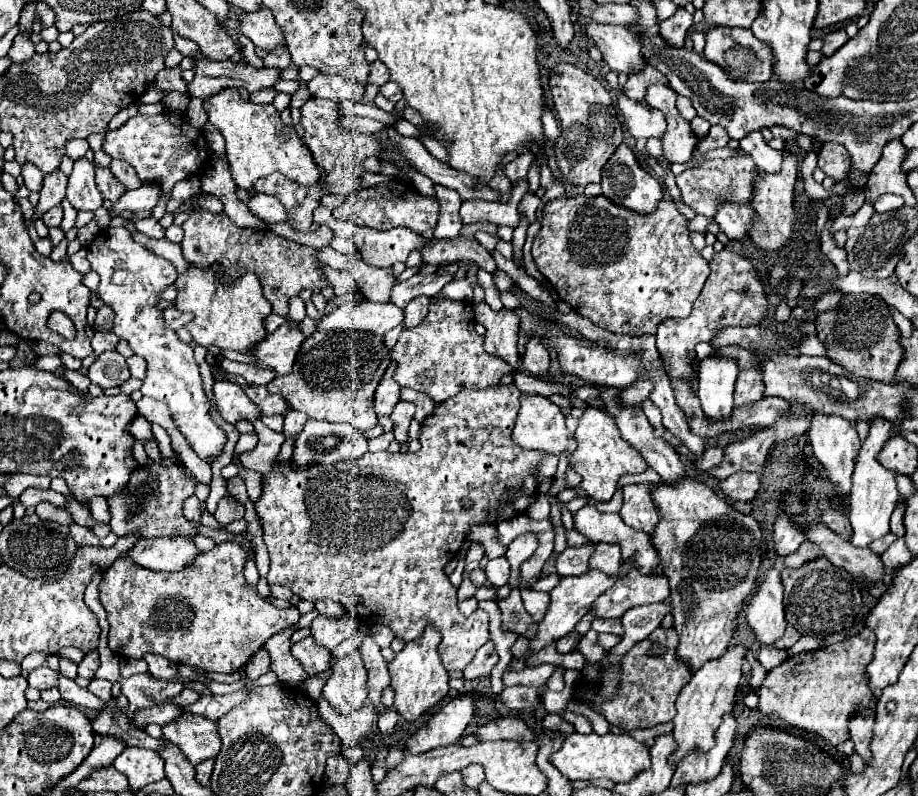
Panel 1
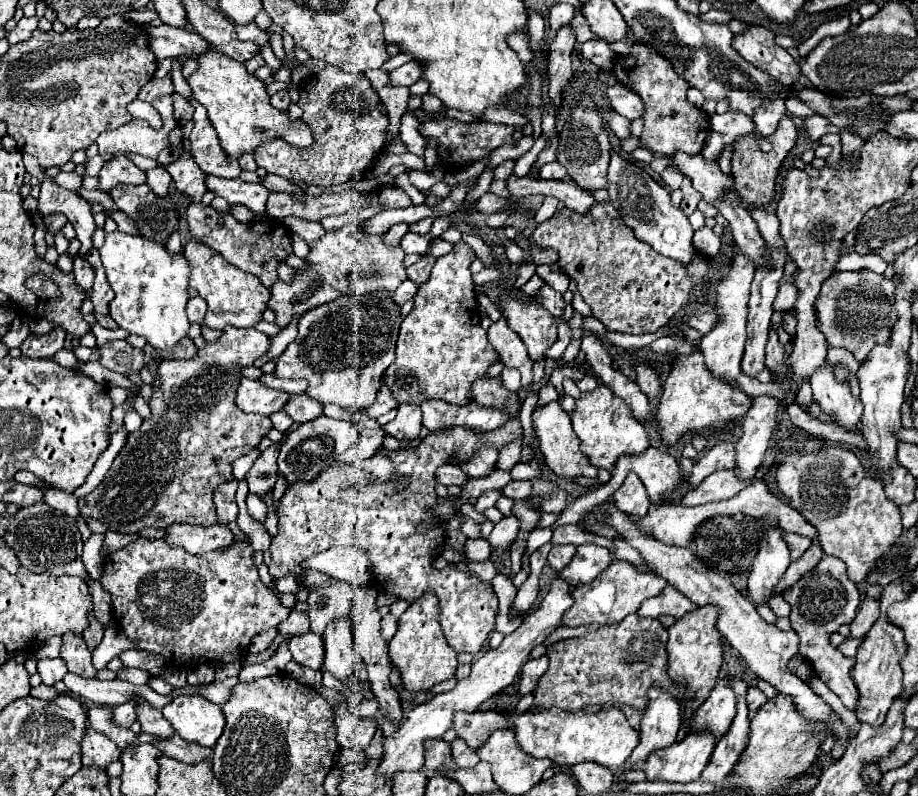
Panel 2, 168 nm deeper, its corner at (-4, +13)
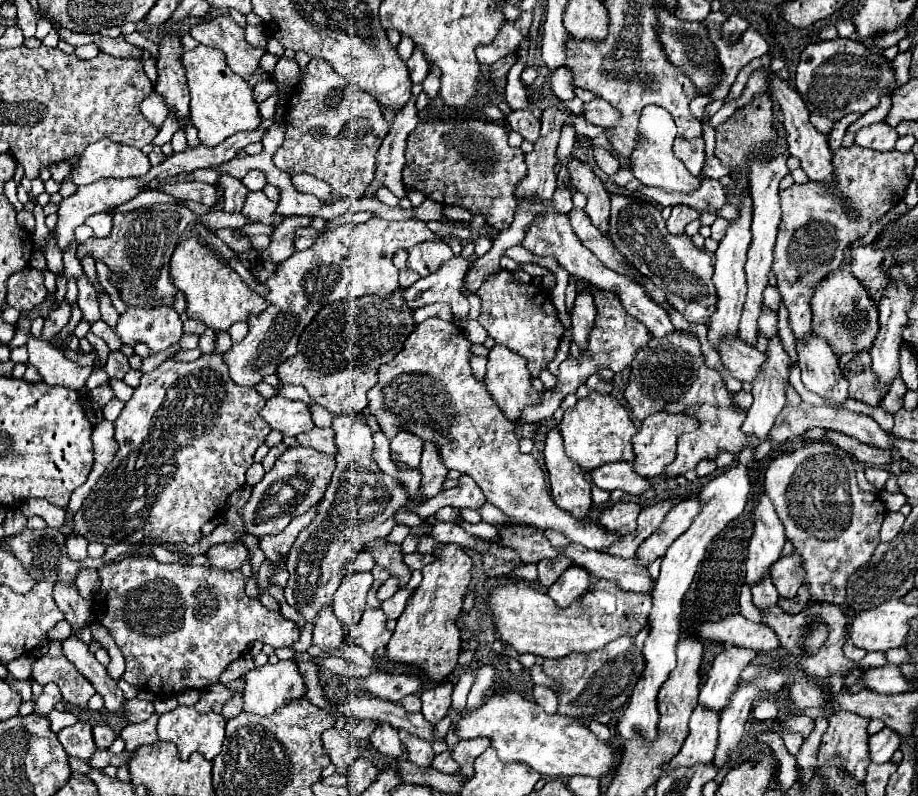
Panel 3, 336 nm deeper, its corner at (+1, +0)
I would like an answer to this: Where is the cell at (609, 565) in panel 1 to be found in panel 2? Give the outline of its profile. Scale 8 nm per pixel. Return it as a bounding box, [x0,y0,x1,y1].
[558,543,612,585]

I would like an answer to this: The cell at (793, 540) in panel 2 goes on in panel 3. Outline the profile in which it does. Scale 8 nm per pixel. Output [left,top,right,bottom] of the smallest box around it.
[769,554,801,598]

